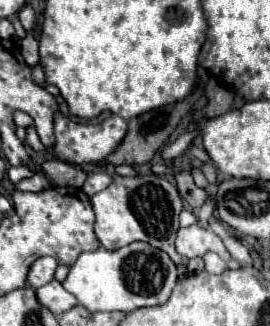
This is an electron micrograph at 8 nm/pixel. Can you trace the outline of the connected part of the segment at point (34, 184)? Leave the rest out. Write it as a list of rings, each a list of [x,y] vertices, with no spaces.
[[[39,172],[19,182],[19,190],[27,190],[27,192],[39,192],[39,190],[45,190],[49,186],[51,186],[49,180],[43,174],[39,174]]]

